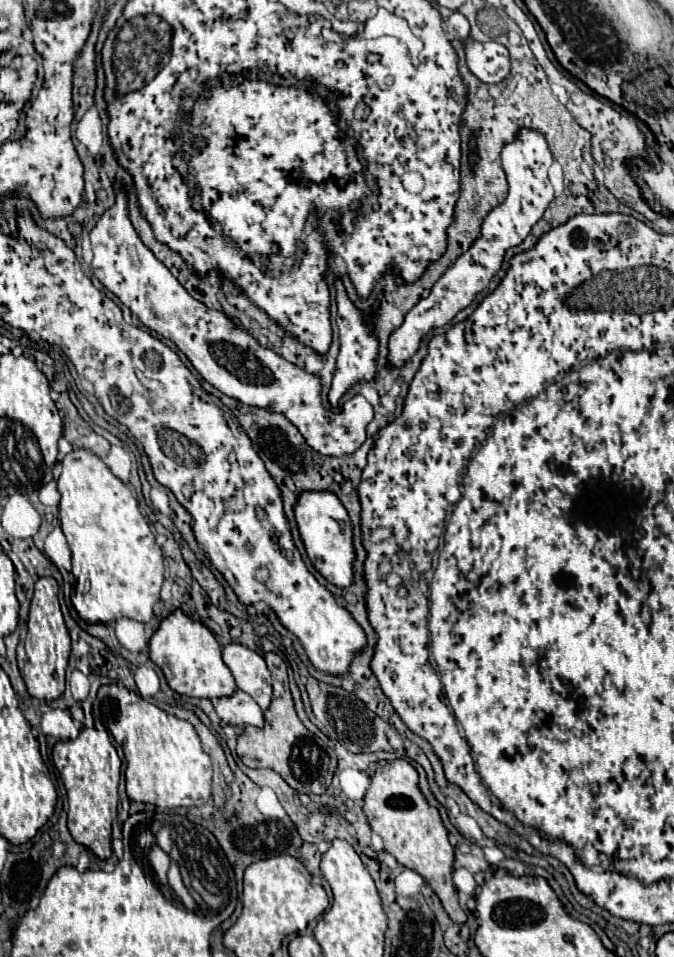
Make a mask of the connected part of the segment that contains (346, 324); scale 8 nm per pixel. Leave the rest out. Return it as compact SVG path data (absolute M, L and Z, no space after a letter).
M337 281L337 307L339 307L337 325L339 325L339 337L341 337L341 351L339 351L339 357L337 357L337 369L335 369L335 377L333 377L333 387L329 391L329 403L333 407L337 407L339 399L343 397L343 393L351 385L359 383L361 379L373 379L375 377L375 359L377 359L377 341L369 333L369 327L365 327L365 323L359 317L359 311L355 309L355 305L349 301L341 281Z

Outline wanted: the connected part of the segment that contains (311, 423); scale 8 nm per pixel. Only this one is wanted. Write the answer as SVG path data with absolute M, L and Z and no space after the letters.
M117 191L117 201L103 213L91 231L93 275L131 309L139 321L173 341L187 355L199 375L221 393L287 417L305 437L307 445L321 455L353 453L365 441L365 427L373 419L373 405L357 393L341 409L327 409L321 401L321 379L289 363L281 355L263 347L253 335L237 327L223 311L205 307L193 299L173 273L143 245L127 215L127 197Z

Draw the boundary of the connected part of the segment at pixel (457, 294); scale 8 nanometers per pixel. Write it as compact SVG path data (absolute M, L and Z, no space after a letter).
M521 127L515 133L513 141L503 145L501 163L503 163L503 171L509 183L507 199L499 207L491 209L491 213L483 219L481 233L473 241L471 249L467 249L467 253L457 257L457 261L447 269L447 273L435 283L435 287L431 289L431 295L419 301L405 315L405 321L391 333L389 355L387 355L387 361L391 367L397 367L397 369L405 367L405 363L417 353L419 341L423 335L427 335L433 327L441 327L449 323L461 309L465 309L473 301L473 297L479 291L483 291L489 285L491 277L499 271L503 263L505 251L509 247L519 245L529 235L531 227L543 217L545 209L555 199L553 185L547 175L553 163L553 153L543 133L539 133L537 129Z

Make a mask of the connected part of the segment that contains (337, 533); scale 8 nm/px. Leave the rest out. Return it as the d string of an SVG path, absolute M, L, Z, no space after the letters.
M303 491L293 505L297 529L313 567L333 585L349 587L353 579L353 545L351 521L341 501L331 491Z

